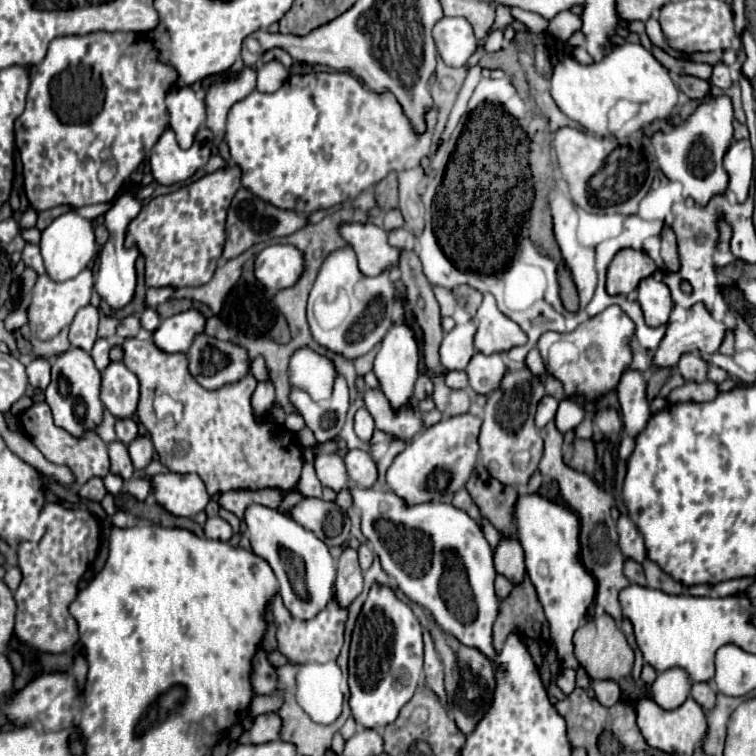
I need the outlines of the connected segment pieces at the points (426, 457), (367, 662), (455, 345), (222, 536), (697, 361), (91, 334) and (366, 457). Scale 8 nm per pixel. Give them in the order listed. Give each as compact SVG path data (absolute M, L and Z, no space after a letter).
M471 413L443 419L437 425L425 429L393 459L391 467L387 469L385 479L389 489L399 495L407 507L435 501L435 491L437 499L449 493L457 493L469 479L469 473L473 473L473 465L479 453L479 429L481 419Z
M373 585L357 619L349 655L349 707L359 725L381 731L397 719L423 671L421 641L421 625L409 605L397 599L391 587Z
M473 321L463 323L463 325L455 325L451 331L445 333L443 341L441 341L441 365L445 367L445 371L455 371L455 369L465 369L469 359L475 353L473 347L473 333L475 333L477 325Z
M219 515L209 517L209 519L205 521L203 529L205 529L205 537L209 537L209 539L217 539L217 541L229 541L231 535L233 535L231 525L229 525L225 519L221 519Z
M699 351L681 355L677 367L679 367L685 381L695 381L695 383L707 381L707 363L701 359Z
M93 305L81 307L69 329L71 345L91 351L91 347L97 339L97 323L99 323L99 309Z
M349 449L345 453L343 461L345 461L345 467L347 467L347 475L355 485L369 487L377 481L377 465L367 451Z

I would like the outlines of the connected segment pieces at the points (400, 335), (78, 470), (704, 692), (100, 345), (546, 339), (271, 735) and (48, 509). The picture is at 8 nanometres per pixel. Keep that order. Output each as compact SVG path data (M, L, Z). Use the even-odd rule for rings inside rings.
M395 323L389 333L383 337L381 341L381 349L375 357L375 375L379 379L381 391L385 393L385 397L391 401L391 405L395 409L403 407L405 403L409 403L409 399L413 397L413 385L415 379L419 377L419 345L415 339L415 333L409 325L405 323Z
M33 403L29 409L19 413L21 429L23 433L35 443L35 447L53 463L67 465L73 471L75 477L75 487L81 487L85 481L91 477L105 477L109 473L109 455L107 455L107 445L95 431L85 431L83 435L75 437L67 433L65 429L57 427L51 417L51 409L47 403Z
M693 683L691 685L691 697L705 709L711 711L715 705L715 689L711 689L709 683Z
M97 339L93 351L91 351L91 357L95 361L95 367L99 371L103 371L107 365L109 365L109 349L111 349L111 343L107 339Z
M611 305L603 313L595 315L587 325L591 327L593 333L591 333L591 337L587 339L585 345L577 347L577 359L575 361L557 361L557 363L549 361L549 347L559 341L559 335L553 333L553 331L541 335L537 347L541 351L543 363L547 365L549 373L553 373L565 385L567 395L579 393L585 399L593 401L593 399L613 391L617 387L617 383L619 383L621 373L629 367L629 363L631 363L629 343L631 343L631 337L633 337L633 321L617 305Z
M265 713L253 719L251 729L241 734L238 744L261 745L261 743L277 741L279 729L281 729L281 719L277 717L277 713Z
M53 501L45 503L41 521L45 525L45 535L41 541L37 545L23 541L17 549L23 581L15 591L15 635L19 641L39 651L63 653L71 651L79 639L77 621L71 617L69 605L77 597L81 577L97 555L101 543L101 525L89 511L67 509Z

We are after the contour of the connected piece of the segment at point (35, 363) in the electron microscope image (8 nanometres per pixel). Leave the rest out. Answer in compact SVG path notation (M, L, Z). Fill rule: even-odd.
M33 359L27 365L27 379L35 389L45 389L49 385L49 361L47 359Z

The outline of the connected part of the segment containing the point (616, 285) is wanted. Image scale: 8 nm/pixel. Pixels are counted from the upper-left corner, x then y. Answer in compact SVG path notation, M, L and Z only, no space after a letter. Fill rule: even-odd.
M621 249L607 267L607 293L627 295L637 287L637 281L653 275L657 265L643 253L635 249Z

